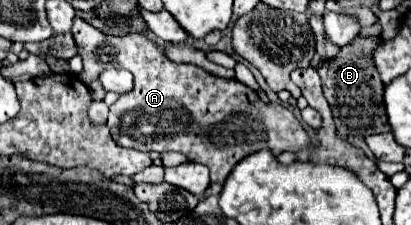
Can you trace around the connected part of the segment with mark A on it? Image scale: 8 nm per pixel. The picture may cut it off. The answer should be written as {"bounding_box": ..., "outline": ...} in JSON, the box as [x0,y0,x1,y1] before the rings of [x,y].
{"bounding_box":[72,17,310,183],"outline":[[[80,17],[74,19],[72,35],[78,45],[78,55],[84,61],[84,69],[78,73],[78,79],[90,85],[104,69],[120,67],[128,69],[134,75],[134,89],[118,97],[114,105],[110,105],[108,127],[118,145],[138,149],[138,151],[178,151],[184,153],[190,161],[202,163],[210,169],[210,179],[214,183],[224,183],[232,167],[246,155],[256,153],[260,149],[272,149],[274,155],[282,151],[302,151],[310,147],[310,137],[292,115],[280,103],[264,103],[256,91],[242,85],[236,79],[216,77],[192,63],[174,63],[166,57],[166,51],[156,41],[148,39],[142,33],[126,33],[122,37],[110,37]]]}

